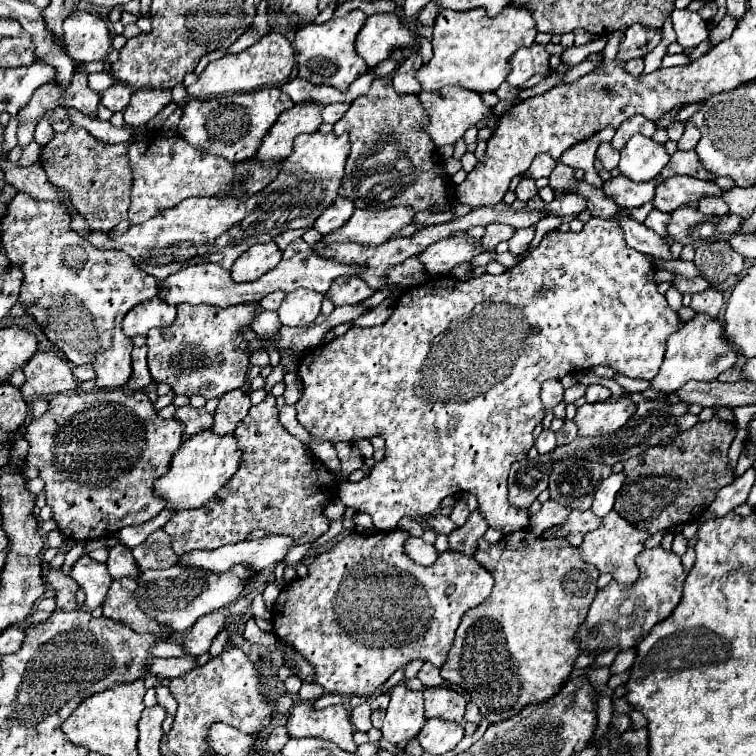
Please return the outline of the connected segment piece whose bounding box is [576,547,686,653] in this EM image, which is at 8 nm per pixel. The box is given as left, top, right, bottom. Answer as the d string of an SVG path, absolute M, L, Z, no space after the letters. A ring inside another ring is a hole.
M662 547L644 549L638 555L640 577L632 585L622 585L618 581L610 581L604 589L598 589L588 617L582 623L580 631L576 631L576 643L582 653L594 651L610 651L610 649L630 649L636 647L650 629L666 619L682 597L682 585L686 581L686 569L680 557L674 551L666 551Z

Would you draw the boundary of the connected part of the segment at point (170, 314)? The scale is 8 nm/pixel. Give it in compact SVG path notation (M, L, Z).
M152 297L150 301L144 301L130 309L130 313L122 321L122 331L128 337L136 335L148 335L150 329L156 327L168 327L176 319L176 307L168 305L166 301Z

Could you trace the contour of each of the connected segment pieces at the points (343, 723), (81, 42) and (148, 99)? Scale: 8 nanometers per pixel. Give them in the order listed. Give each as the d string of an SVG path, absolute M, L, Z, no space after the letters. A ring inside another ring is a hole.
M300 701L288 715L286 729L290 737L320 737L336 743L344 751L356 751L356 743L352 739L354 727L344 705L332 705L318 711L312 703Z
M76 9L64 21L62 39L66 45L66 53L74 61L104 61L112 45L106 19L84 9Z
M140 89L130 97L128 107L124 109L124 121L130 125L148 123L164 105L172 101L170 89Z

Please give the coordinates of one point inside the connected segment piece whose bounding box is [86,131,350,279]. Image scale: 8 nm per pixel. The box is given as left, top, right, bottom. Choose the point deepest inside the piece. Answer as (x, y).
(217, 229)

